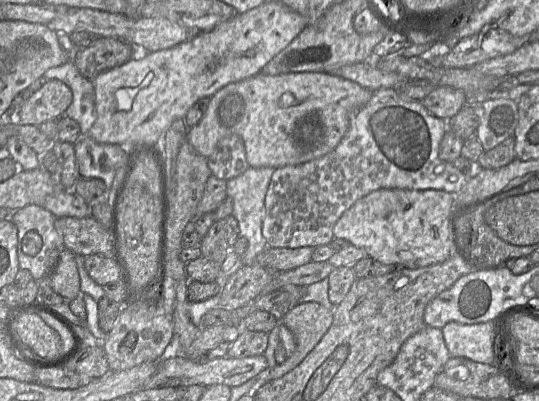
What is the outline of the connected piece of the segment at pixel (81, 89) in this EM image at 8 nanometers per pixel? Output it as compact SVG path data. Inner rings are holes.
M72 60L48 69L43 76L46 80L59 80L72 91L73 99L65 116L77 121L81 135L87 135L97 118L95 90L92 79L81 74Z

